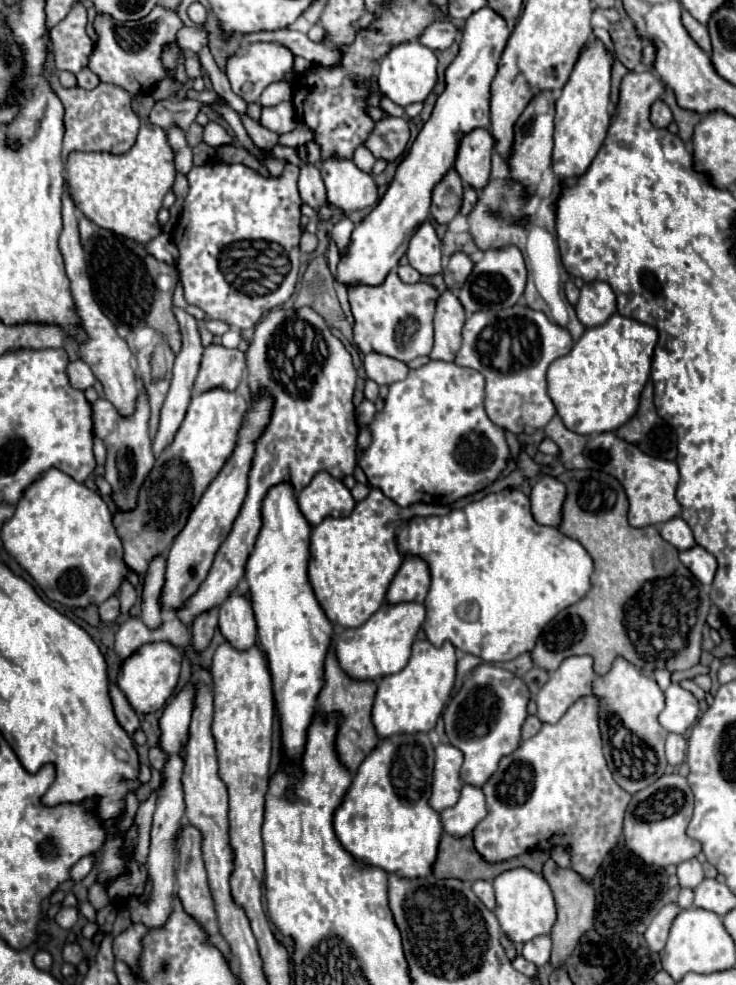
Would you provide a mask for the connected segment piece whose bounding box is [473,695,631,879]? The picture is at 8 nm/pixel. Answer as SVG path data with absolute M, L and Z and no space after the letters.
M593 695L575 701L555 725L543 723L531 739L523 741L517 751L501 759L499 769L483 785L487 817L473 831L475 849L483 859L505 861L531 849L549 851L555 845L569 845L571 867L585 879L595 877L601 861L621 837L623 813L631 801L631 795L613 781L605 763L597 725L597 705L599 701Z

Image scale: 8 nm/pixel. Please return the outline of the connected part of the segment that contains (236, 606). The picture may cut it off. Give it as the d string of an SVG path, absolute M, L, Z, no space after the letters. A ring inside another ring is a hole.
M231 593L225 603L219 605L219 629L223 637L239 651L249 649L257 641L257 625L251 603L239 595Z

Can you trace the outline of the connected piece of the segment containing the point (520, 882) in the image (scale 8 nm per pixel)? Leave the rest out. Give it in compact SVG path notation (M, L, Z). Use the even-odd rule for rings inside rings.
M511 869L511 871L497 875L493 879L493 887L495 887L495 897L497 897L497 905L493 913L499 919L503 933L513 943L527 943L533 937L551 933L551 927L557 919L557 909L555 909L551 887L541 875L529 869Z

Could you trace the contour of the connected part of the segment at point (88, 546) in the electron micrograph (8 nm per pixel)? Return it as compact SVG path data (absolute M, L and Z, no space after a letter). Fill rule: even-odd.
M59 469L45 471L35 483L29 483L15 505L15 513L9 521L3 523L1 539L5 549L15 557L15 561L39 583L43 593L61 605L67 607L87 607L101 605L105 599L117 593L121 579L129 575L129 581L135 583L137 575L131 573L123 561L123 545L113 527L113 517L107 503L99 493L87 489L83 483L77 483Z

